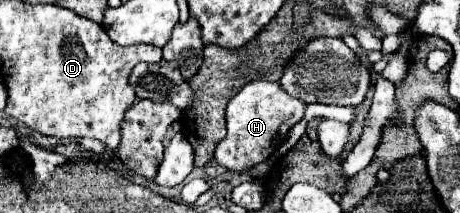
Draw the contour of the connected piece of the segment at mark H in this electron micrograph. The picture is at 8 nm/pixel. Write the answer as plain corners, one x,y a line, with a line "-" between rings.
250,81
228,103
226,109
228,135
216,145
214,159
218,161
220,167
232,173
238,175
248,173
252,167
266,161
270,153
286,141
288,131
298,121
302,121
304,111
306,111
306,103
288,95
278,83

